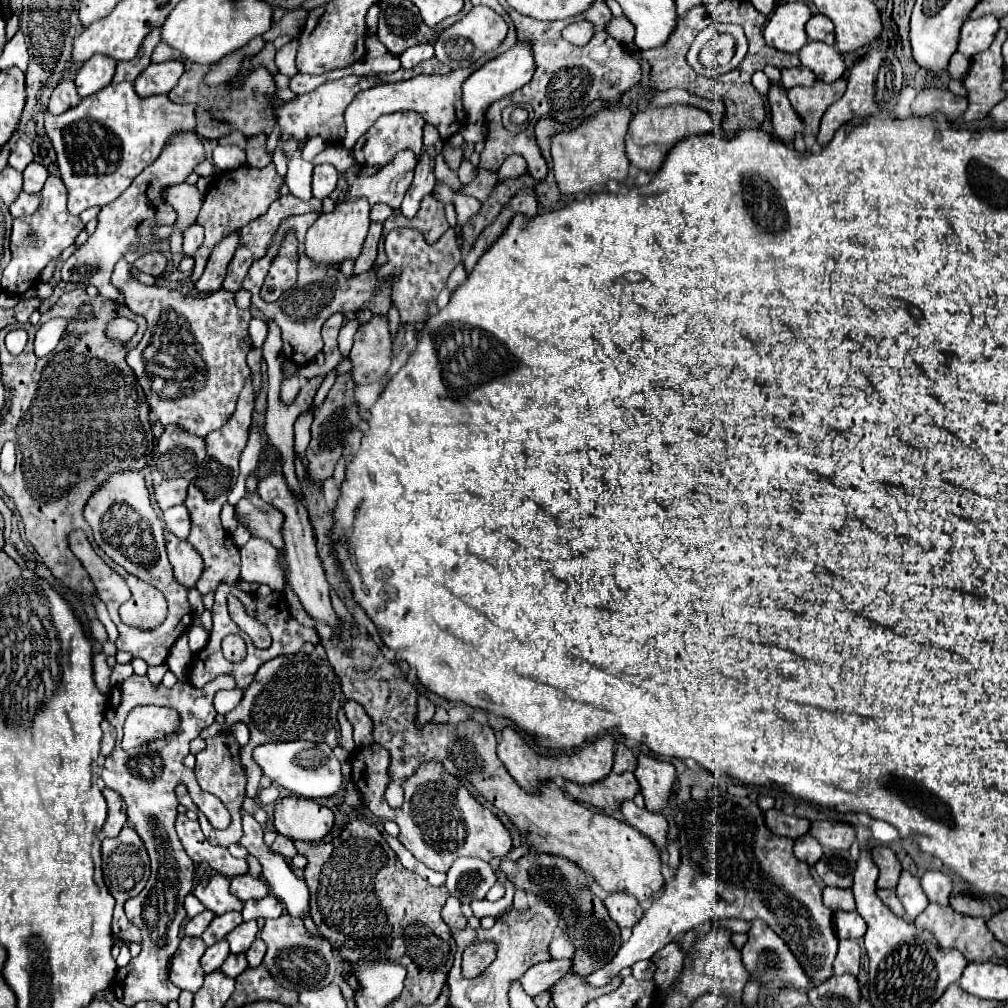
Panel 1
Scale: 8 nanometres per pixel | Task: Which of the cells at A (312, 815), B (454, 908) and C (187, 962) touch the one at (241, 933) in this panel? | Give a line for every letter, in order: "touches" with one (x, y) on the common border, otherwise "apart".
A: apart
B: apart
C: apart

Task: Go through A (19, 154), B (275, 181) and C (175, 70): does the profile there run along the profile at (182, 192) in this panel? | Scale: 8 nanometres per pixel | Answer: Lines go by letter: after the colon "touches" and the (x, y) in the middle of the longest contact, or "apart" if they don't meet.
A: apart
B: touches (200, 208)
C: apart

